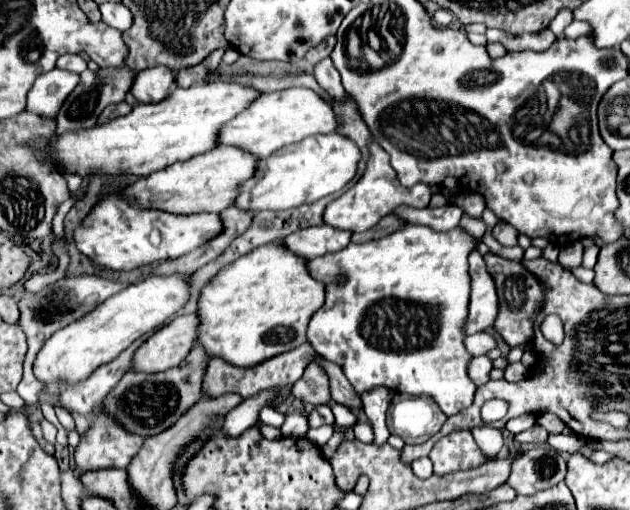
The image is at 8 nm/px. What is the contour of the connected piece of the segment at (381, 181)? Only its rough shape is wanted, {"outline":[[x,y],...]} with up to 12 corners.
{"outline":[[371,144],[363,178],[323,220],[365,232],[399,206],[425,208],[431,188],[403,188],[389,154]]}

